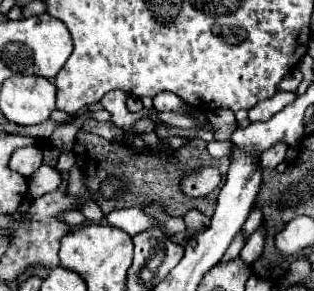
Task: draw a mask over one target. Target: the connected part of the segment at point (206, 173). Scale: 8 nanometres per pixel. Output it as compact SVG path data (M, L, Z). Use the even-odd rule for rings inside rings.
M202 169L196 175L190 175L188 179L182 181L184 191L192 197L200 197L200 195L208 195L210 191L214 191L220 185L220 173L216 169Z

